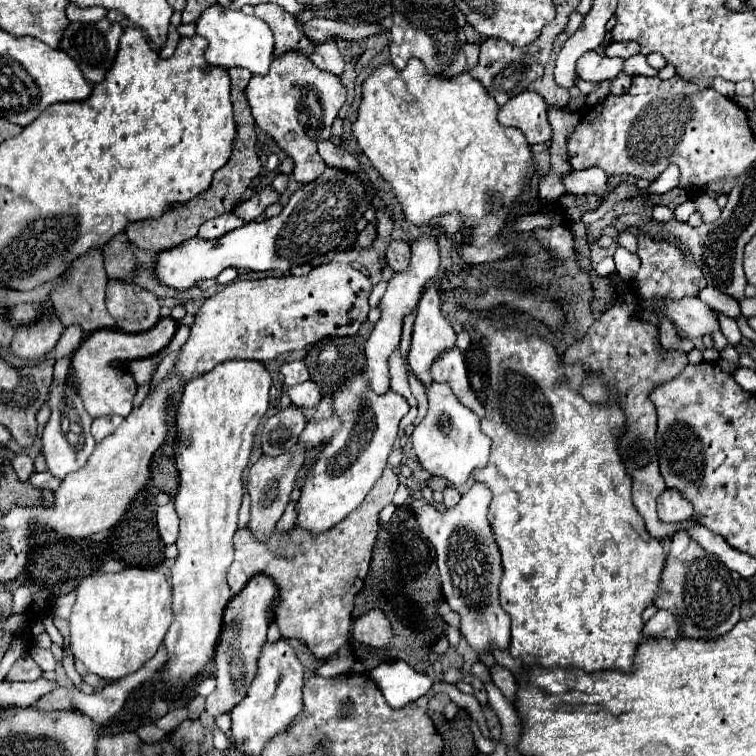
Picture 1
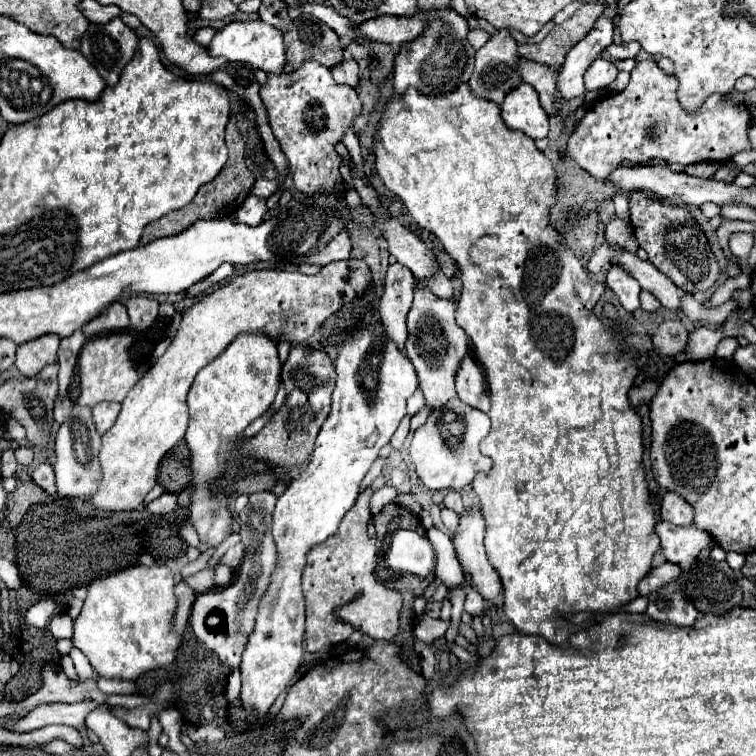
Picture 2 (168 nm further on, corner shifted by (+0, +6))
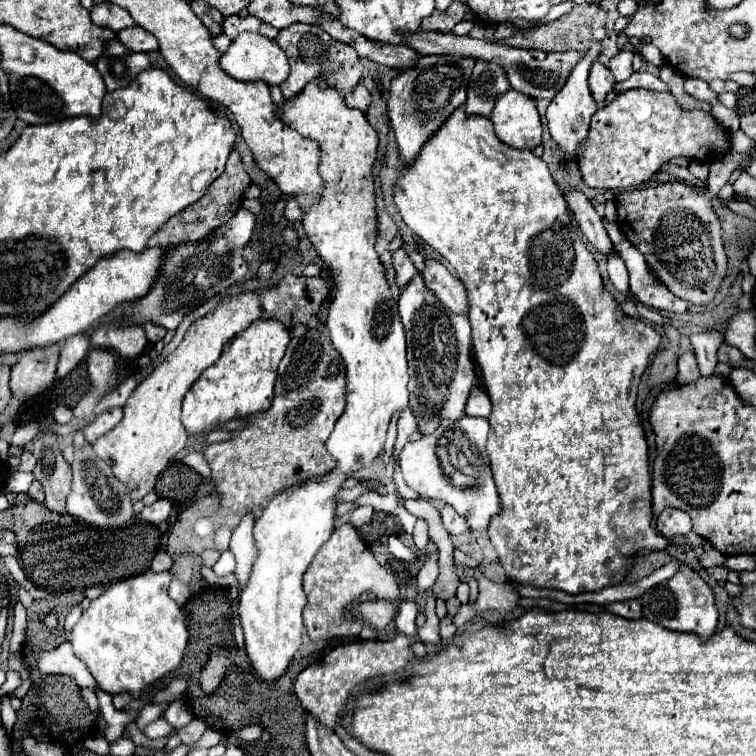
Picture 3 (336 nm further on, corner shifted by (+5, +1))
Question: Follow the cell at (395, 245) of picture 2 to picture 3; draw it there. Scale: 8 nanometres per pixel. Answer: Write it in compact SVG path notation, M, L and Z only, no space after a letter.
M425 259L425 267L419 275L445 307L455 313L467 313L467 293L463 283L453 277L437 259Z

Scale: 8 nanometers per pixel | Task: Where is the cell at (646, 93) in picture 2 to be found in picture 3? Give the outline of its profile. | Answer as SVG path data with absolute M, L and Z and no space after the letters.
M629 89L619 93L615 101L611 101L609 105L597 109L597 113L593 115L593 123L589 127L589 135L581 143L581 149L577 149L577 161L583 179L589 187L623 191L623 187L633 187L649 181L651 175L657 173L659 167L669 159L687 157L695 161L715 161L725 153L729 153L729 149L731 149L731 133L723 129L711 113L703 109L683 109L677 103L675 95L671 95L669 91Z

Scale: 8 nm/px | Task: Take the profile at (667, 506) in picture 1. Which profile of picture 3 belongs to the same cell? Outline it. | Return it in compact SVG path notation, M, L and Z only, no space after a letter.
M665 509L657 521L657 531L665 537L673 537L673 535L687 535L691 531L691 517L689 513L681 511L681 509Z

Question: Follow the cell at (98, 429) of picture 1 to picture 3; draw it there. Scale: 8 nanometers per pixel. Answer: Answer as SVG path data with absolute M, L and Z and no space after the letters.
M113 407L113 409L103 411L95 421L91 421L91 423L83 429L85 439L87 439L89 443L95 443L101 435L105 435L107 431L111 431L111 429L121 421L121 417L123 417L123 409L121 409L121 407Z

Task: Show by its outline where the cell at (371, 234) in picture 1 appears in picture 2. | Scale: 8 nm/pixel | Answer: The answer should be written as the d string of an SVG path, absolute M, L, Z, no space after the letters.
M342 230L336 238L332 238L322 250L306 256L306 264L328 264L328 262L334 262L334 260L342 260L342 258L348 258L352 250L352 240L350 240L350 234L346 230Z

